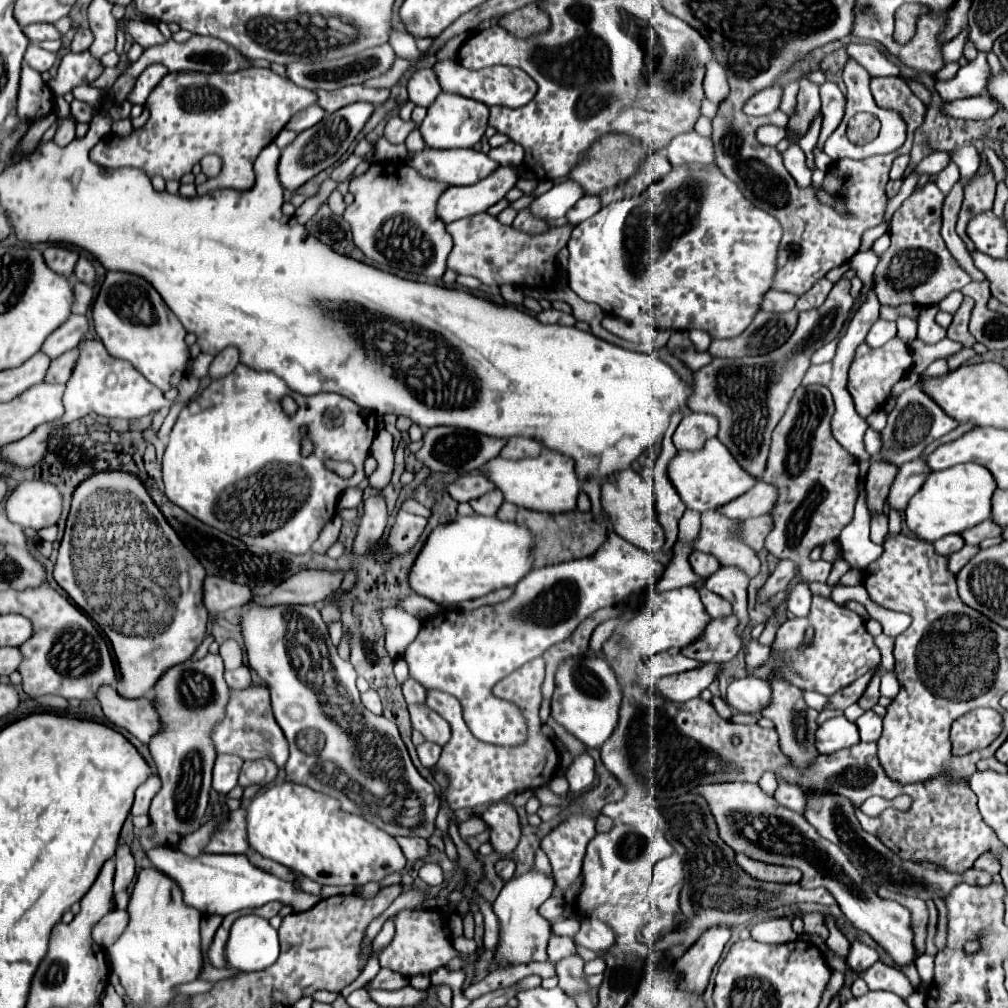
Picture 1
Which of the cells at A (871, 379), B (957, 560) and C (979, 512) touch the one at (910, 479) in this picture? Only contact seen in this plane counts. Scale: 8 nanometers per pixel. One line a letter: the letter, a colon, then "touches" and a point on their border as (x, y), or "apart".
A: apart
B: apart
C: touches (918, 491)

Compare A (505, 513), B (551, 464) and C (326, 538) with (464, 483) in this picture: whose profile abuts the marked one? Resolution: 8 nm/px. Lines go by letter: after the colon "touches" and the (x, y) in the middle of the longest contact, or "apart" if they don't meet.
A: apart
B: touches (487, 478)
C: apart

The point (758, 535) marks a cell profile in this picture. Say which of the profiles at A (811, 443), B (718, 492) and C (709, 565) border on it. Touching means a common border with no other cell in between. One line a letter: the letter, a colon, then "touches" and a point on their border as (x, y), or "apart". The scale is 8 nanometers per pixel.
A: touches (771, 530)
B: apart
C: apart

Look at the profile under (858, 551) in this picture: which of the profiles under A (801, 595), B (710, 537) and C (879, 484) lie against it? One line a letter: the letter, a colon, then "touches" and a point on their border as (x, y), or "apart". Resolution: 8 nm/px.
A: apart
B: apart
C: touches (865, 494)

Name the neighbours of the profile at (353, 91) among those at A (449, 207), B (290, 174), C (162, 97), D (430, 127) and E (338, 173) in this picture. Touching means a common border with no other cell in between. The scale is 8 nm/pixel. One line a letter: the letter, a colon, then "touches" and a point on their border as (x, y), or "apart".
A: apart
B: touches (350, 103)
C: touches (317, 96)
D: apart
E: apart

